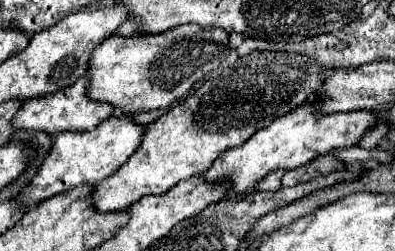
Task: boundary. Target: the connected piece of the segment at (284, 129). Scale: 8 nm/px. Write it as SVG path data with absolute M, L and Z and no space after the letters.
M298 107L290 115L278 117L270 127L256 131L244 145L226 149L214 165L204 173L210 181L220 181L228 177L234 183L230 195L242 195L254 191L254 185L274 169L294 169L310 163L314 157L326 155L332 149L346 149L358 145L362 135L378 123L374 111L354 111L354 113L334 113L334 115L314 115L310 107Z

